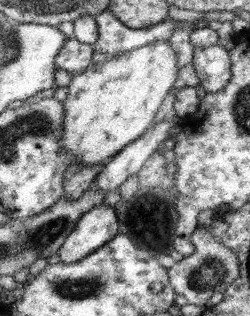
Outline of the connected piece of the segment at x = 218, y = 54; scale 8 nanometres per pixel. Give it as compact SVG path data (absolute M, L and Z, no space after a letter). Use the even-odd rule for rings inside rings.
M218 44L195 48L193 66L200 78L200 87L206 92L217 93L225 88L232 77L230 53Z

